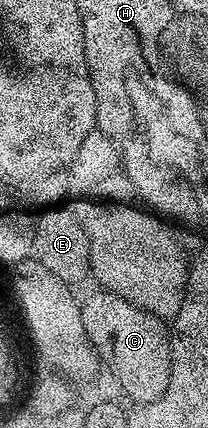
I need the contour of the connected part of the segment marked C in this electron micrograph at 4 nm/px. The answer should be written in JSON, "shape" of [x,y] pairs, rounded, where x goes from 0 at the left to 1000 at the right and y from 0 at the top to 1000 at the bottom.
{"shape":[[[466,675],[466,687],[442,687],[423,699],[399,699],[385,736],[394,738],[394,766],[413,766],[413,785],[462,818],[476,843],[519,853],[529,871],[558,881],[567,900],[596,909],[606,928],[635,944],[678,939],[736,939],[798,916],[798,897],[817,897],[817,869],[827,867],[827,801],[817,771],[803,759],[750,736],[649,715],[625,701],[606,701],[577,687],[548,687],[534,678]]]}

